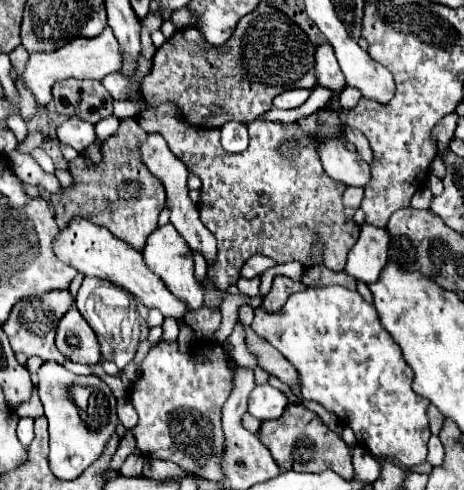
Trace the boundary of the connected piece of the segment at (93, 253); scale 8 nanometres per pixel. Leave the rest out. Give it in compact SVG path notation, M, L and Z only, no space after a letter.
M72 218L72 222L68 222L66 228L60 228L58 238L54 240L54 252L58 260L74 266L84 276L94 276L100 280L108 280L116 286L122 286L138 300L142 300L144 306L158 308L164 316L172 316L178 322L182 322L188 310L182 300L174 298L174 294L166 290L166 286L162 286L162 280L144 264L140 252L136 252L126 242L114 238L106 228L88 222L86 218Z

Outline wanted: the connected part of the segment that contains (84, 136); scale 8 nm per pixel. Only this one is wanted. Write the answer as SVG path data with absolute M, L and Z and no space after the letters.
M66 118L58 128L56 128L58 140L62 144L72 146L78 154L82 154L82 148L86 148L88 144L94 142L96 132L94 126L90 122L84 122L80 118Z

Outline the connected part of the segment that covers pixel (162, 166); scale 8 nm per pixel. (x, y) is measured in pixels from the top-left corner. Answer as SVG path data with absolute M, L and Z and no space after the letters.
M158 132L146 134L146 138L138 144L138 150L140 150L140 158L146 164L146 168L164 184L170 208L170 222L174 224L174 228L180 232L180 236L188 242L188 246L192 250L204 254L204 258L208 262L212 262L216 258L216 238L200 222L200 218L198 218L198 206L188 196L188 192L190 192L188 190L188 176L190 176L190 172L186 170L186 164L172 154L172 150L166 146L166 140Z

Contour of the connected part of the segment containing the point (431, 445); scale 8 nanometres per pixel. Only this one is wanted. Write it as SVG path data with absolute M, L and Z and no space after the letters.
M432 436L430 442L428 442L428 462L432 466L440 466L442 464L442 458L444 458L444 448L440 444L440 438L438 436Z

